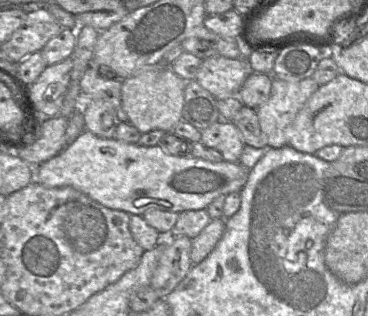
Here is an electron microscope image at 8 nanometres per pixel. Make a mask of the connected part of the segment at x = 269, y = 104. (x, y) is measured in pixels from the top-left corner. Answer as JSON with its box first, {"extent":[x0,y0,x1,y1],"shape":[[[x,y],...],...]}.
{"extent":[255,76,319,147],"shape":[[[273,76],[270,98],[255,109],[261,130],[267,137],[267,147],[287,145],[286,128],[319,86],[313,78],[290,82]]]}

